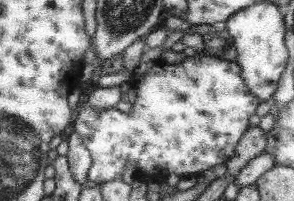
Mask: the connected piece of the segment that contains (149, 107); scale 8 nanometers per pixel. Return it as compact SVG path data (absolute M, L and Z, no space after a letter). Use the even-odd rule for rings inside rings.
M205 50L202 52L188 53L185 60L178 64L156 62L150 69L148 69L148 72L134 84L136 84L134 85L134 89L137 91L137 99L132 105L133 108L130 114L124 114L116 108L105 110L95 108L90 103L89 96L81 97L81 102L79 103L79 108L76 112L76 118L74 119L74 131L82 135L86 147L93 155L93 165L88 176L89 181L95 182L98 185L116 179L122 180L122 177L124 177L124 170L128 167L128 163L134 163L134 167L136 167L147 180L152 180L160 184L166 181L168 175L175 174L178 177L188 175L194 176L201 174L202 171L208 171L208 169L212 169L212 167L216 167L216 165L226 166L226 163L236 155L236 147L238 147L240 139L244 137L244 133L246 133L248 127L250 127L250 117L256 113L258 105L262 103L262 100L253 91L250 91L249 85L247 84L246 79L244 79L242 68L238 65L238 62L234 63L226 59L220 59L219 57L212 57L208 55Z

